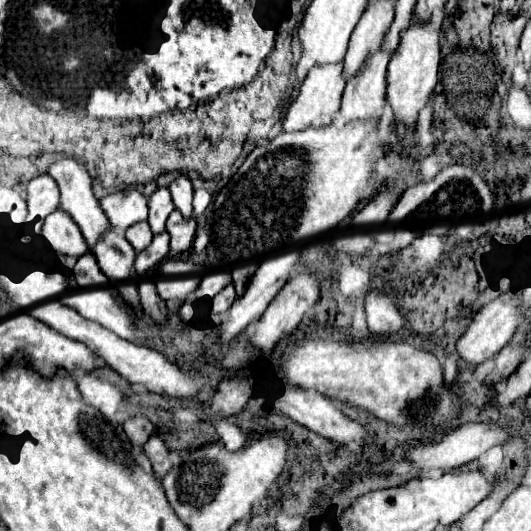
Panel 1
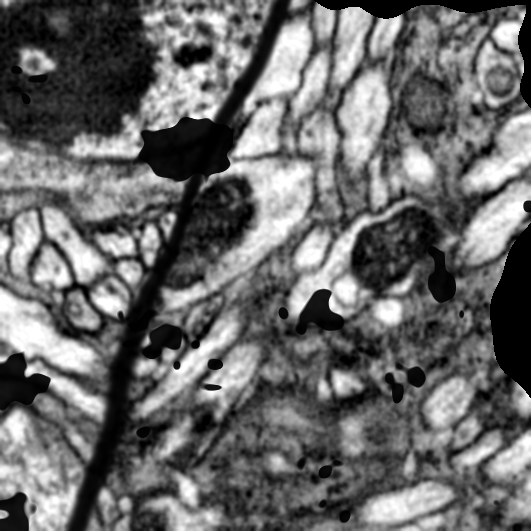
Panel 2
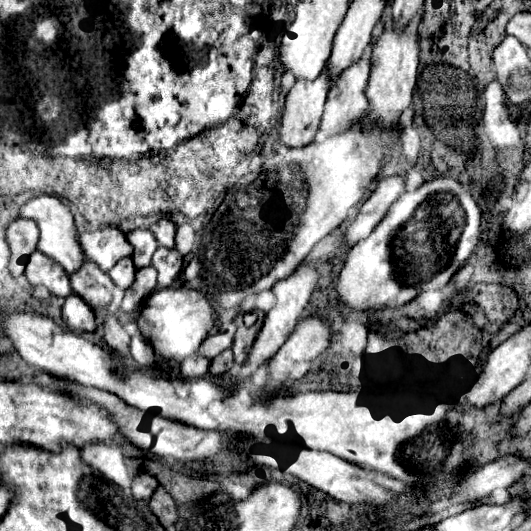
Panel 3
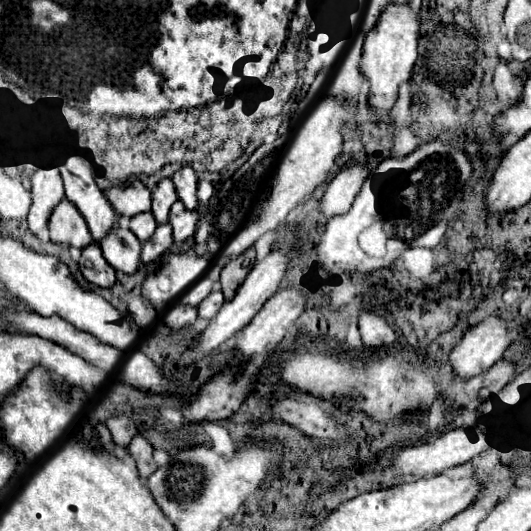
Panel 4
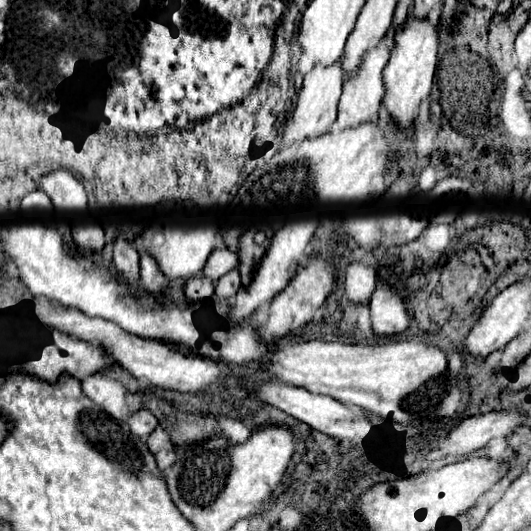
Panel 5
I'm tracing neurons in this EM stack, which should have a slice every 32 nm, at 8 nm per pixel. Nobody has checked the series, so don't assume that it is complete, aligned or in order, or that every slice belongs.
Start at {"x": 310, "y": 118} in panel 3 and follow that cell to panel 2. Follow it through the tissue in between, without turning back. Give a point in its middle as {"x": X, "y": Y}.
{"x": 261, "y": 137}

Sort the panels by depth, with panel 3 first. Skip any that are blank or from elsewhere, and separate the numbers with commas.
3, 5, 1, 4, 2

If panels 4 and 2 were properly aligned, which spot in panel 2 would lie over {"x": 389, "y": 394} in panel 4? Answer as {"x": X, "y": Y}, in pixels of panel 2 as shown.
{"x": 361, "y": 442}

